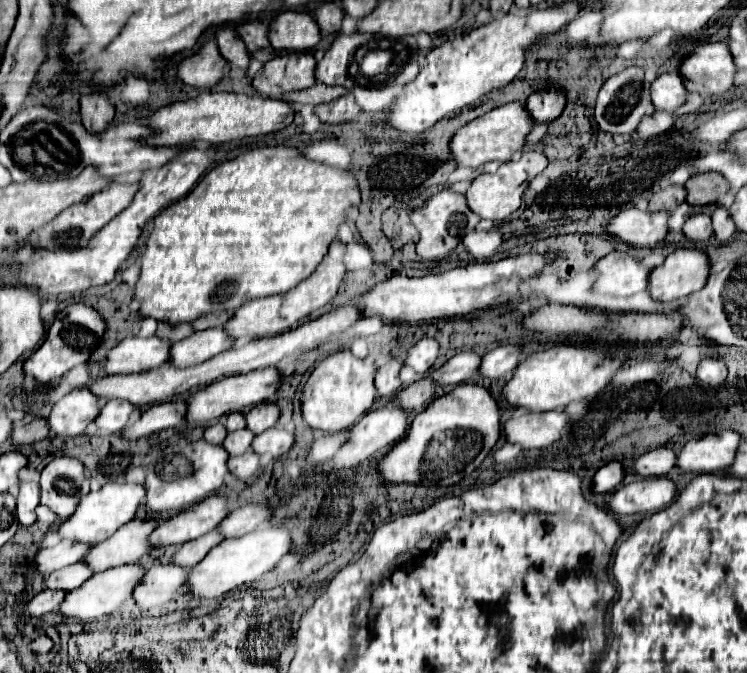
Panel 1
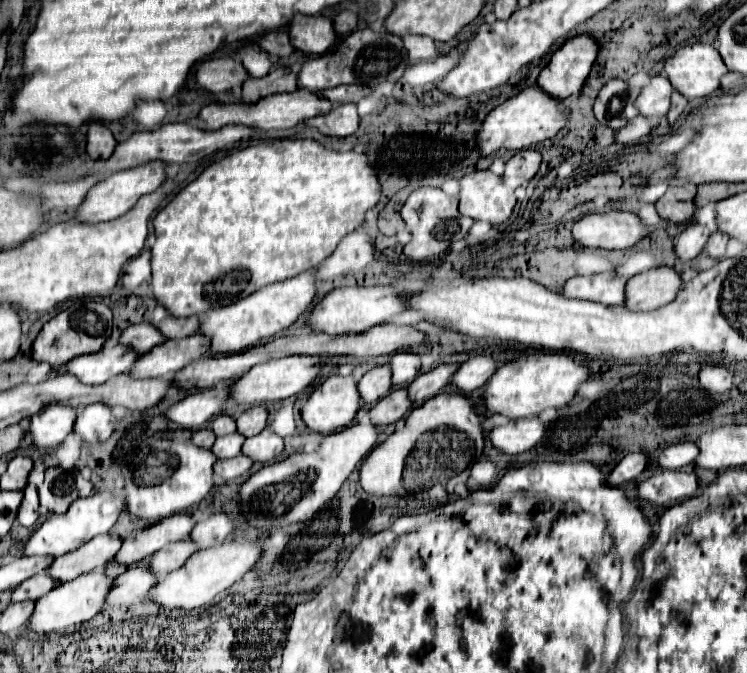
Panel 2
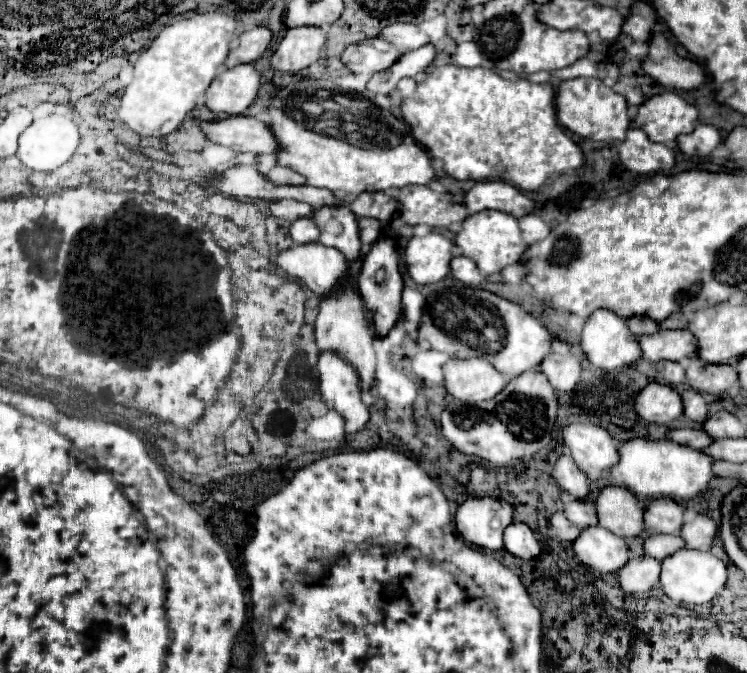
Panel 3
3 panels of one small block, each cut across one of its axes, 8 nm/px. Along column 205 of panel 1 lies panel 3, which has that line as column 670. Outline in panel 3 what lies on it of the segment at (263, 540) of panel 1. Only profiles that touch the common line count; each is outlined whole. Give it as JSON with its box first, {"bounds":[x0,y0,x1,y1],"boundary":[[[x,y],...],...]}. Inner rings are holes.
{"bounds":[660,550,728,606],"boundary":[[[682,550],[676,552],[672,558],[662,560],[662,572],[660,572],[660,584],[668,598],[674,602],[680,602],[684,606],[700,606],[714,600],[714,596],[720,594],[720,590],[728,582],[728,570],[726,564],[712,556],[710,552],[700,550]]]}

